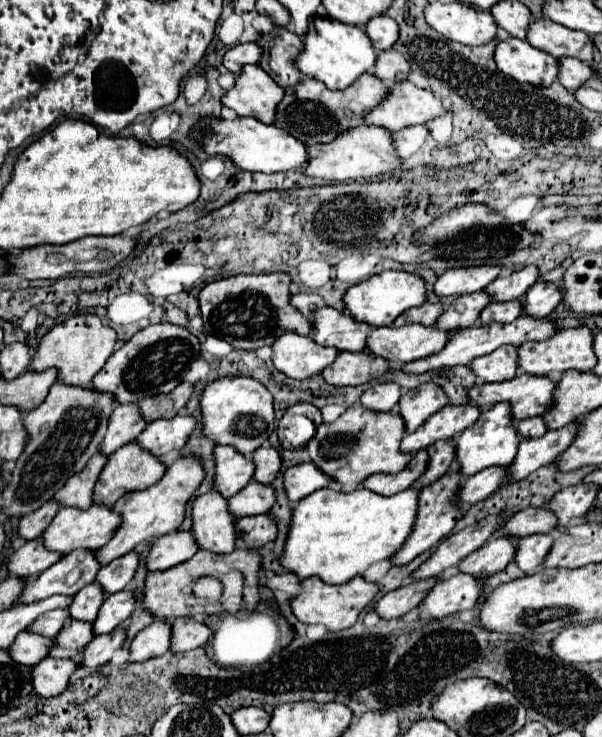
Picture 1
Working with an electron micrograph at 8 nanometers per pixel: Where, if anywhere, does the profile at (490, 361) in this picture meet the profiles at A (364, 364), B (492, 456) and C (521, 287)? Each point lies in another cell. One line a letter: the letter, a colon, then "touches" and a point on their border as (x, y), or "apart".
A: apart
B: apart
C: apart

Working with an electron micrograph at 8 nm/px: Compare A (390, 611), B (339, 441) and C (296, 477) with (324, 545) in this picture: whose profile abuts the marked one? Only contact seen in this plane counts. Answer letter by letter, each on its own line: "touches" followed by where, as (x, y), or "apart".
A: apart
B: touches (349, 491)
C: touches (312, 493)

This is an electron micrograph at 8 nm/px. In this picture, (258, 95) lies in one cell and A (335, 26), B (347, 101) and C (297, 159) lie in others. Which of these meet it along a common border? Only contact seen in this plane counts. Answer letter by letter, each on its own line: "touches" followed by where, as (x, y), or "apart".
A: apart
B: touches (277, 105)
C: touches (256, 119)

